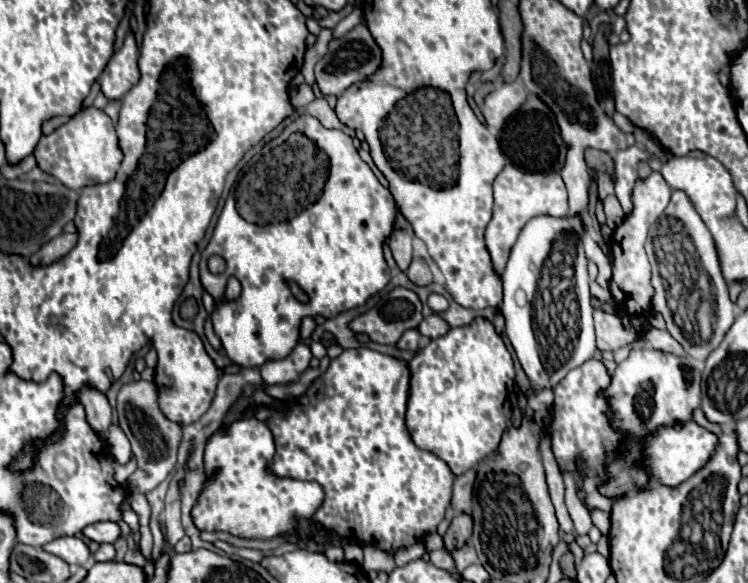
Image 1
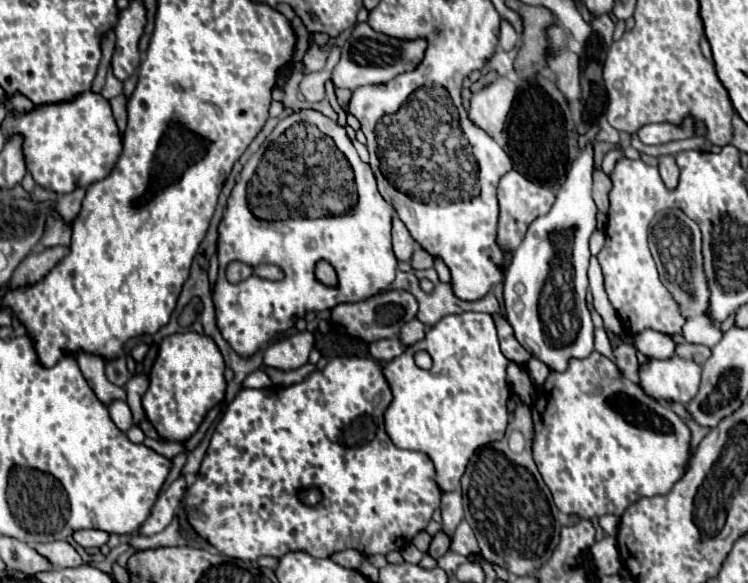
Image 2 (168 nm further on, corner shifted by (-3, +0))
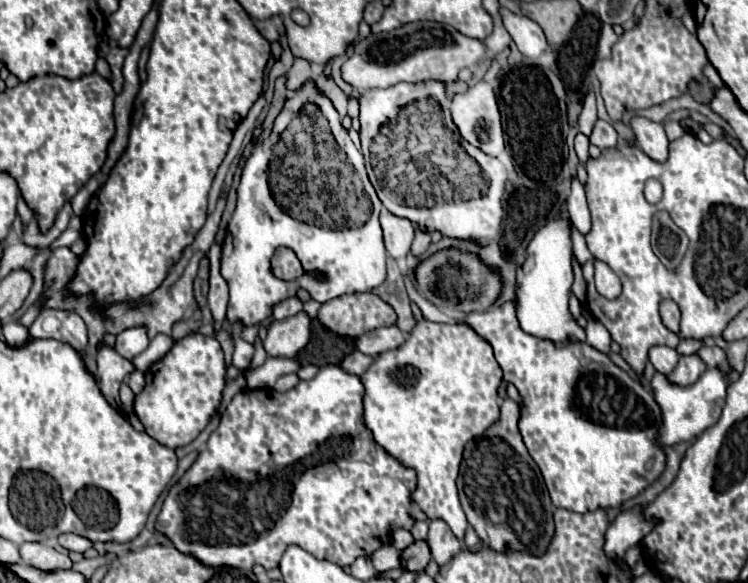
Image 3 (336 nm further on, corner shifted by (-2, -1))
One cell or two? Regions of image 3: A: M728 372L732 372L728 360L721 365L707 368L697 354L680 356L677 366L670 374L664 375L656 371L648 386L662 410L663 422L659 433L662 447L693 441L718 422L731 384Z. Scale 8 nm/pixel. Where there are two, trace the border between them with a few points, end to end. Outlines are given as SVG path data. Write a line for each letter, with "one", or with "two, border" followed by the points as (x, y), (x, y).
A: two, border (707, 368), (689, 385), (672, 383), (665, 377), (666, 375)

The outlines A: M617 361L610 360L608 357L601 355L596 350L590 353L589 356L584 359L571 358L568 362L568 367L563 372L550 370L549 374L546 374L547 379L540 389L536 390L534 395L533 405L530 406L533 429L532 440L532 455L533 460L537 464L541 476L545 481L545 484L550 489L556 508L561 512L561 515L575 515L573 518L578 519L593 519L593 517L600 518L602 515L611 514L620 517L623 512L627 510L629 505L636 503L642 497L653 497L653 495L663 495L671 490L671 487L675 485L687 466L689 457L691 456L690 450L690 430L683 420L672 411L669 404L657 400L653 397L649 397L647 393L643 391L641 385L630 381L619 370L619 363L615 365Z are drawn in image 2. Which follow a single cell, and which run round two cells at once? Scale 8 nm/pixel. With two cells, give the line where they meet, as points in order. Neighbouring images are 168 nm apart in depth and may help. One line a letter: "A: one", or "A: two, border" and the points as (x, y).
A: one

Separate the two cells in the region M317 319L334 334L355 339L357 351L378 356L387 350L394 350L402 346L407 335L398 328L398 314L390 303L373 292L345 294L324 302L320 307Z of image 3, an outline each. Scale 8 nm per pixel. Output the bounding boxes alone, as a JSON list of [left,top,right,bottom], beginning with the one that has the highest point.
[[317,291,398,339],[355,325,407,356]]

